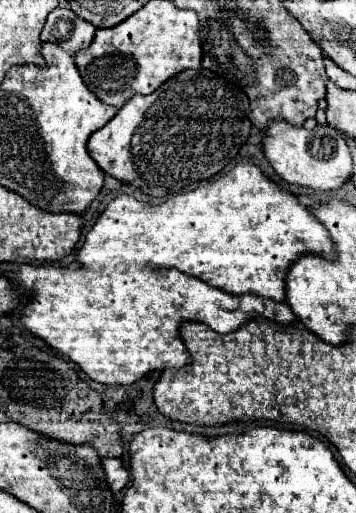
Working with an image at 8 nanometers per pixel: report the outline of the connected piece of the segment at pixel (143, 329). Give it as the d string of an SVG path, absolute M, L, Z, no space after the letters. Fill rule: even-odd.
M240 163L232 171L228 171L226 175L204 182L192 191L175 193L158 205L140 203L140 201L136 201L130 195L118 195L114 201L110 201L110 205L98 217L96 225L86 233L84 247L78 251L78 263L80 265L77 265L77 269L73 266L53 267L51 265L22 265L20 267L18 277L16 277L16 283L20 283L24 289L28 289L28 291L34 293L32 301L24 307L24 315L22 315L20 321L24 323L24 327L30 333L42 337L50 347L54 347L56 351L60 351L62 355L66 355L74 363L78 363L82 367L82 371L90 379L94 379L98 383L104 383L104 385L132 385L138 379L142 379L146 373L152 373L156 369L158 371L168 369L168 367L180 369L180 367L184 367L184 365L190 363L190 355L188 355L188 351L186 351L186 347L180 336L182 323L186 323L186 321L204 323L210 329L214 329L216 333L232 333L232 331L240 329L244 323L248 323L248 321L252 321L256 317L270 319L270 321L274 321L278 325L296 325L298 323L298 317L292 315L292 309L284 303L284 299L286 299L286 273L288 273L290 265L296 263L296 259L300 255L308 255L308 253L310 255L324 257L324 259L330 259L330 261L336 257L336 247L334 247L334 243L330 239L328 229L312 215L310 207L300 205L300 201L290 191L286 191L280 185L276 185L274 181L270 181L254 163Z

